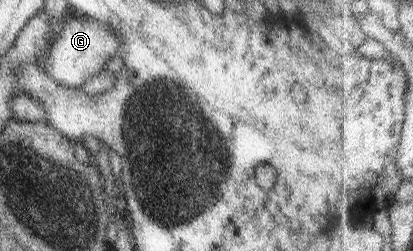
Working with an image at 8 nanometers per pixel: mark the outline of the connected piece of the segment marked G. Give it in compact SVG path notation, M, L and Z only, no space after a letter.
M68 21L62 28L55 30L53 39L49 43L47 53L40 61L40 67L46 72L48 77L51 77L58 83L71 89L78 89L85 79L96 75L100 70L105 69L106 62L112 57L116 57L119 53L119 37L112 33L112 29L108 31L106 25L96 23L96 21Z

